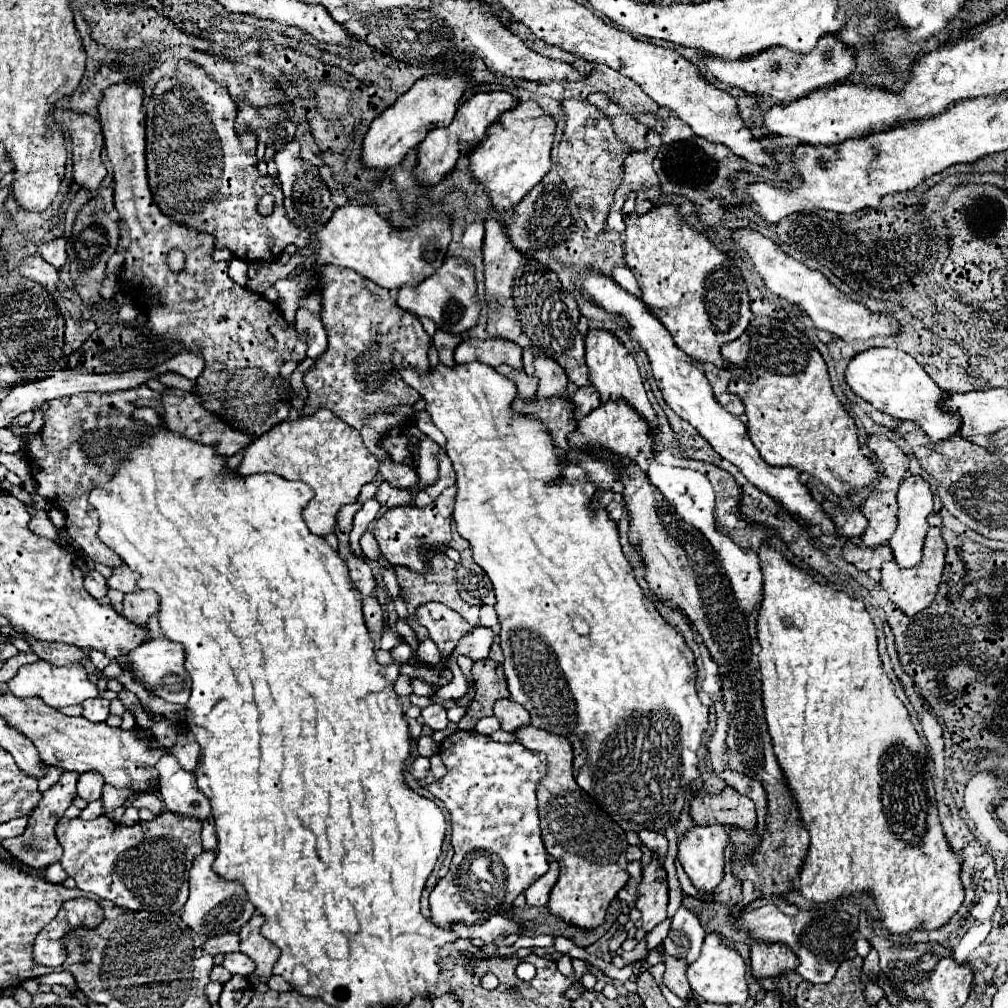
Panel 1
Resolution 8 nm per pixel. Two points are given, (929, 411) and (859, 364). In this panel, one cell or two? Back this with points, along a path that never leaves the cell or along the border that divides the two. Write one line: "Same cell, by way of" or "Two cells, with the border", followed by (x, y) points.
Same cell, by way of (892, 392)

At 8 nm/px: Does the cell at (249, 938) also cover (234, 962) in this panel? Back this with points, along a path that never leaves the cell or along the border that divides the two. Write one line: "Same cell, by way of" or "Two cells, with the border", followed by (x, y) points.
Two cells, with the border (239, 952), (244, 953), (244, 955), (247, 955), (253, 961), (253, 974), (251, 974), (248, 978)

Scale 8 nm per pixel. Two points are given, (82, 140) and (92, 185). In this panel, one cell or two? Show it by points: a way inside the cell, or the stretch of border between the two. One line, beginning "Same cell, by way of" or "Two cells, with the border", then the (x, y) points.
Same cell, by way of (83, 162)

